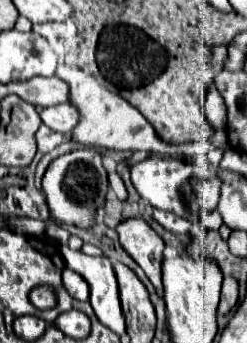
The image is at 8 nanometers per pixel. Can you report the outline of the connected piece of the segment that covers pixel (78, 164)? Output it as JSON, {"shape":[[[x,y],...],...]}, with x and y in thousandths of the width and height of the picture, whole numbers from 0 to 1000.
{"shape":[[[328,431],[223,461],[174,513],[166,542],[198,601],[206,647],[255,647],[336,671],[368,671],[385,659],[385,618],[425,601],[441,519],[417,490],[409,449],[385,431]]]}

